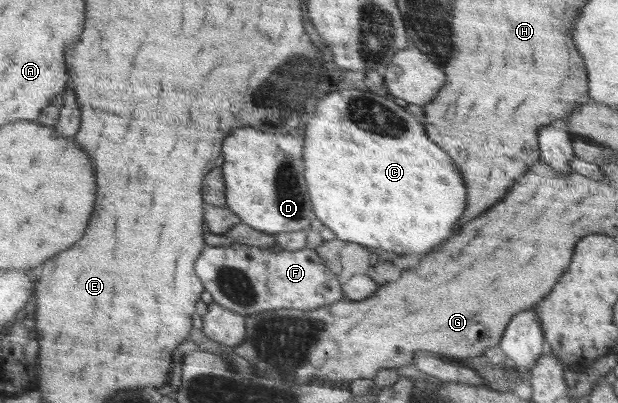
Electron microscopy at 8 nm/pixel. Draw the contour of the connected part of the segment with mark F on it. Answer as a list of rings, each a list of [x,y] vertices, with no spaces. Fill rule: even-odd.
[[[231,243],[220,247],[207,246],[201,259],[197,261],[197,272],[216,303],[244,317],[282,308],[313,310],[322,305],[333,304],[342,298],[342,283],[337,274],[325,264],[316,249],[306,247],[298,251],[283,250],[279,253],[272,253],[260,247],[241,243]]]

